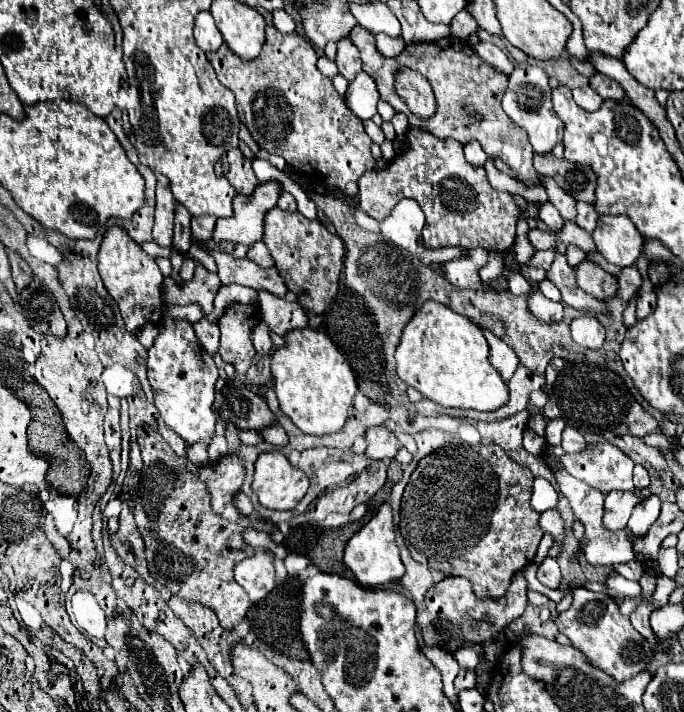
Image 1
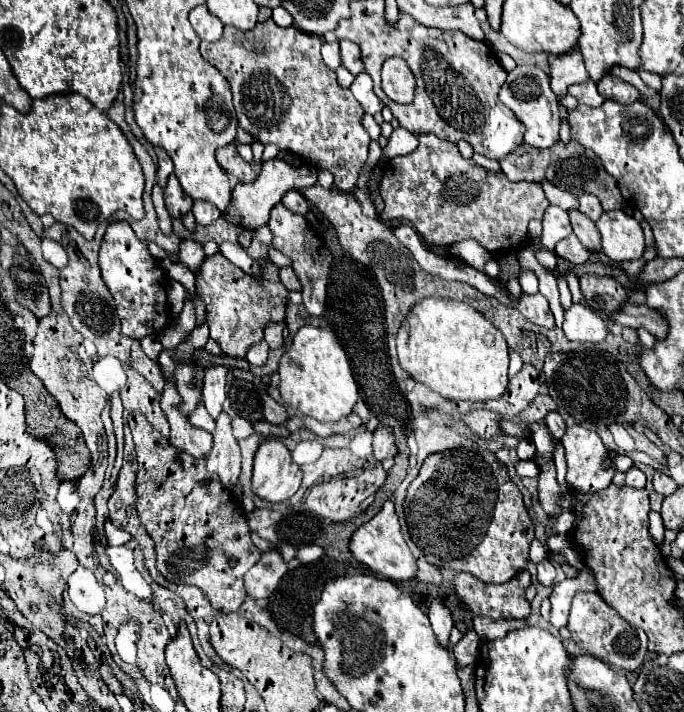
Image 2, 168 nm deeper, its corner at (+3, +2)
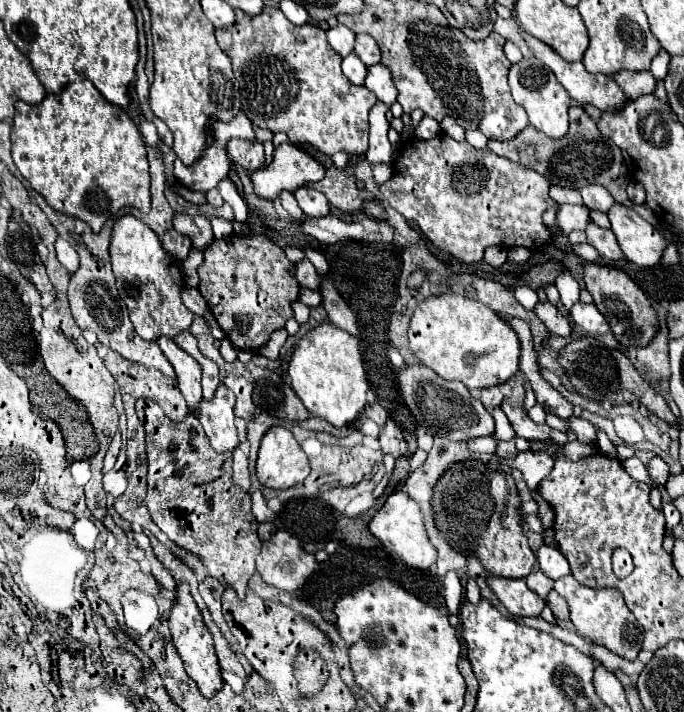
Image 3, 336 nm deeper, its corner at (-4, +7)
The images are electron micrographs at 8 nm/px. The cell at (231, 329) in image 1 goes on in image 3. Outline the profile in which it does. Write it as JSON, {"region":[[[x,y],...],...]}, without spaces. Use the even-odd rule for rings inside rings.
{"region":[[[232,234],[220,240],[214,240],[204,250],[204,262],[198,266],[200,276],[200,294],[204,296],[210,312],[218,320],[220,328],[228,340],[238,350],[256,350],[264,346],[274,330],[284,328],[286,320],[292,318],[292,302],[300,296],[300,284],[294,276],[294,264],[286,258],[284,250],[278,248],[270,238],[262,234]]]}

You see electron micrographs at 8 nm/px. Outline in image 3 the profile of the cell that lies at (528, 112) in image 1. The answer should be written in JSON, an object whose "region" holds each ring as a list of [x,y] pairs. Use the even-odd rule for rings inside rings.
{"region":[[[522,58],[518,64],[512,64],[508,72],[508,84],[512,90],[514,102],[524,106],[530,124],[534,124],[538,130],[542,130],[550,138],[562,138],[568,132],[568,108],[570,108],[570,96],[566,96],[566,90],[556,80],[554,72],[546,68],[536,58]]]}

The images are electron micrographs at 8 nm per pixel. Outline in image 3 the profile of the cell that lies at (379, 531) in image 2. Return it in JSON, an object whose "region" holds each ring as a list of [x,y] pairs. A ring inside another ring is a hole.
{"region":[[[404,492],[390,494],[386,498],[384,506],[370,520],[368,528],[382,542],[384,548],[388,548],[390,552],[396,552],[404,560],[404,564],[408,564],[412,568],[426,570],[426,568],[430,568],[430,564],[436,562],[436,548],[432,546],[428,534],[426,534],[422,510],[418,504],[414,504],[414,500],[408,494],[404,494]]]}

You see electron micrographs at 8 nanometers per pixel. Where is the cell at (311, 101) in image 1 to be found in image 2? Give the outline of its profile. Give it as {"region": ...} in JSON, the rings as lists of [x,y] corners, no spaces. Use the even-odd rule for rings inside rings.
{"region":[[[271,19],[257,23],[251,33],[235,33],[235,29],[225,29],[219,41],[201,41],[201,55],[211,65],[215,65],[231,85],[239,125],[263,145],[273,143],[281,151],[297,153],[315,167],[331,171],[335,177],[335,187],[341,191],[351,191],[359,179],[363,165],[367,163],[367,147],[371,139],[361,127],[363,107],[355,101],[349,89],[339,87],[335,71],[323,65],[319,49],[319,37],[311,37],[309,33],[303,33],[295,27],[277,27]]]}

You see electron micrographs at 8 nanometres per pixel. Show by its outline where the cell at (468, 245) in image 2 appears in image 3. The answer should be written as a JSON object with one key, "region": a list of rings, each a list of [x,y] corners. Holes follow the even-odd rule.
{"region":[[[520,286],[514,290],[514,294],[522,302],[522,306],[528,310],[534,310],[534,306],[538,304],[538,294],[530,286]]]}

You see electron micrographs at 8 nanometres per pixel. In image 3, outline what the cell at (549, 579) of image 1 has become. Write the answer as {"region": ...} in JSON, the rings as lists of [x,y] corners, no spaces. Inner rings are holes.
{"region":[[[540,546],[538,552],[536,552],[536,558],[538,558],[540,570],[546,576],[550,576],[552,580],[558,580],[558,578],[570,574],[568,560],[556,548],[552,548],[552,546]]]}

